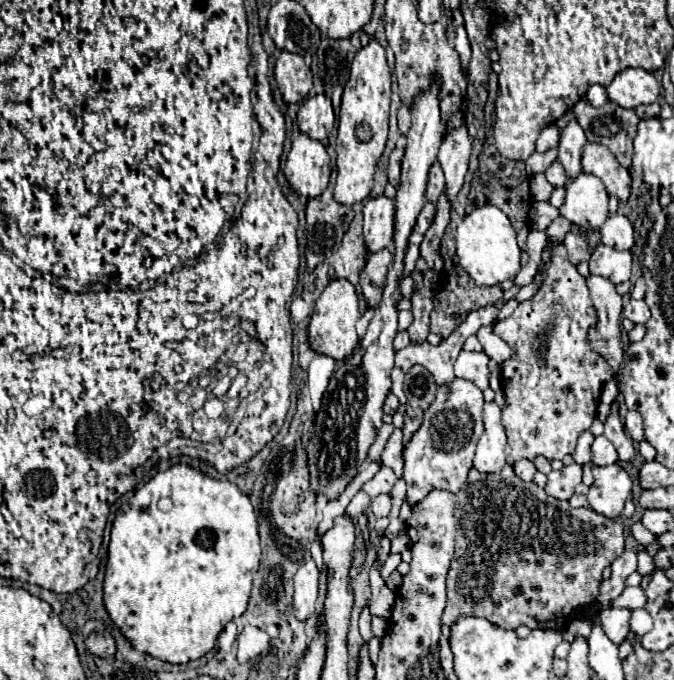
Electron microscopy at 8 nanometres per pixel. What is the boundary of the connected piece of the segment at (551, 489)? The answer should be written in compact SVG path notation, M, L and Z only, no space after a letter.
M570 464L564 466L562 470L554 470L548 474L548 484L546 484L546 494L554 496L558 500L570 500L574 494L574 488L582 482L582 466L580 464Z

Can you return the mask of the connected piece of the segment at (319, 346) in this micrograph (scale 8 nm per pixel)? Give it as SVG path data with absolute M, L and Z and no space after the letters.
M332 280L316 300L310 318L310 326L308 326L310 348L334 360L344 360L354 352L354 346L358 344L358 334L356 334L358 320L360 320L360 312L358 312L358 296L354 292L354 286L348 280Z

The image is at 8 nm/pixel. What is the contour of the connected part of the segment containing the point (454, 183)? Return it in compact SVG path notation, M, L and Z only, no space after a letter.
M462 126L444 136L444 142L438 152L438 162L446 176L444 194L450 204L456 202L456 194L462 190L464 176L468 172L468 158L470 158L470 138L466 126Z

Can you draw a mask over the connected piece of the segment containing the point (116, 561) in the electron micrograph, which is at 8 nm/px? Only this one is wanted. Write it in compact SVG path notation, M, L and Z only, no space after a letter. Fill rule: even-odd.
M174 464L164 472L158 472L150 482L146 482L140 490L134 492L134 496L128 500L130 510L120 510L114 520L110 534L108 546L108 558L104 577L104 606L112 618L112 622L122 630L122 634L132 642L132 646L140 652L146 652L154 658L160 658L170 664L186 664L190 660L196 660L210 652L216 646L218 634L222 628L234 618L242 616L246 606L248 606L248 596L250 596L250 586L252 586L252 576L258 572L260 566L260 536L258 536L258 520L254 514L254 508L250 504L250 498L230 480L216 480L188 464ZM162 496L172 498L174 508L168 512L158 510L158 500Z

